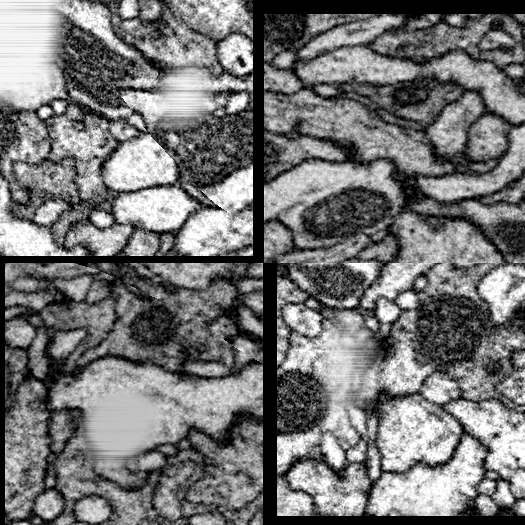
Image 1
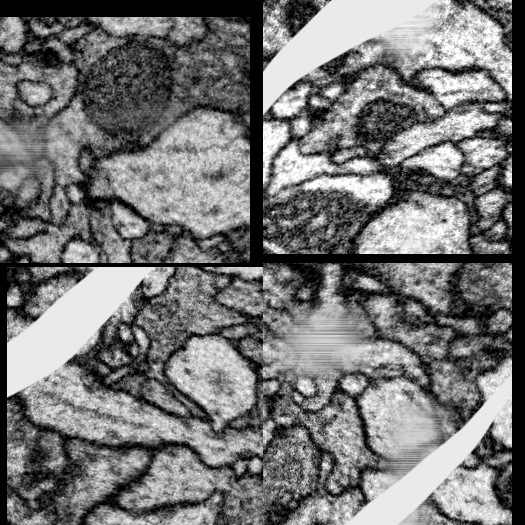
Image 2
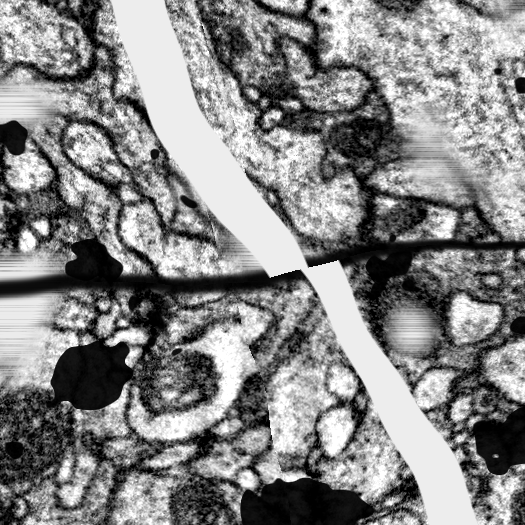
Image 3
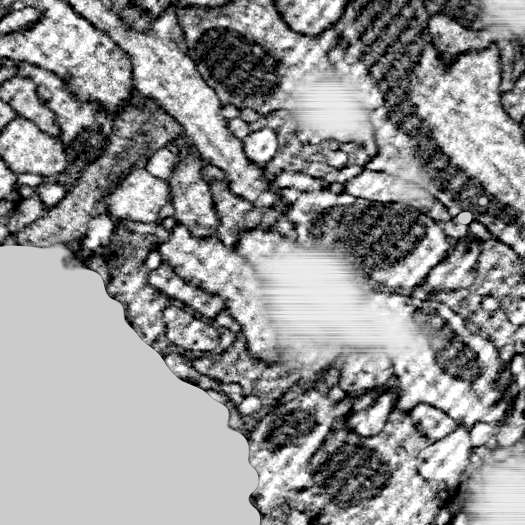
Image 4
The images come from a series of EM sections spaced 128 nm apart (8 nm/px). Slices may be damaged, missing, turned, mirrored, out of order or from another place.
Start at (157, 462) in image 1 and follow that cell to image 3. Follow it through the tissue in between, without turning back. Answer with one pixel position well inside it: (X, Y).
(436, 387)

